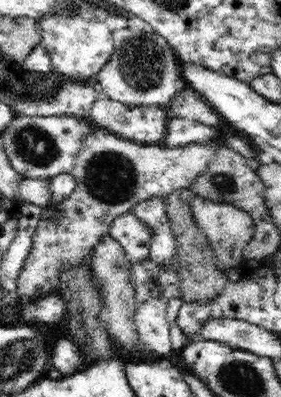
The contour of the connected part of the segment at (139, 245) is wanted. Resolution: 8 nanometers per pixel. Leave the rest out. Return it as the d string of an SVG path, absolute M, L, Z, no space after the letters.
M132 210L113 220L112 227L107 234L119 242L133 263L150 258L152 230Z

